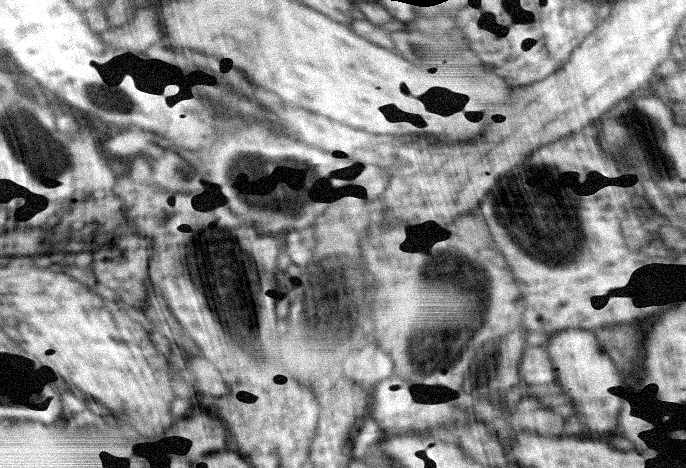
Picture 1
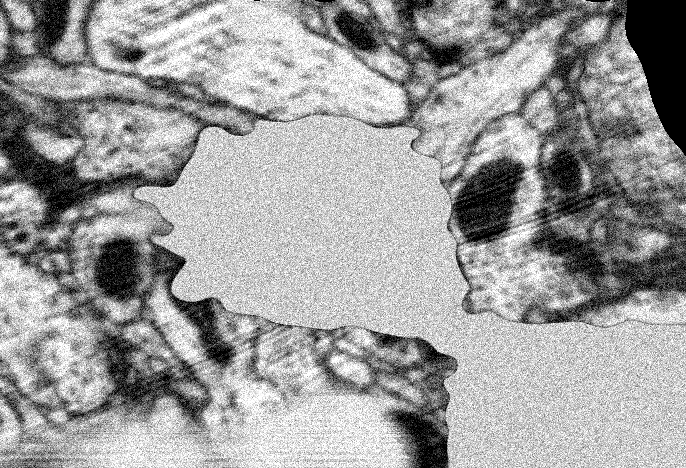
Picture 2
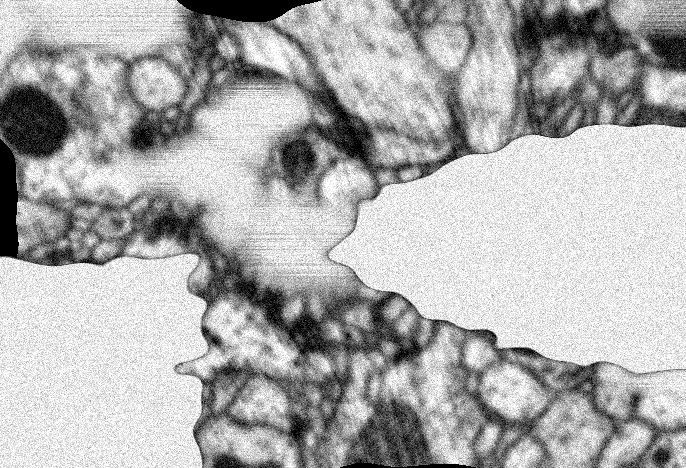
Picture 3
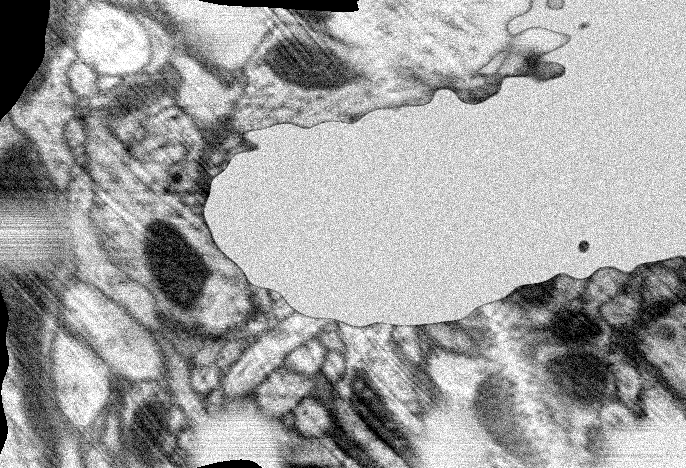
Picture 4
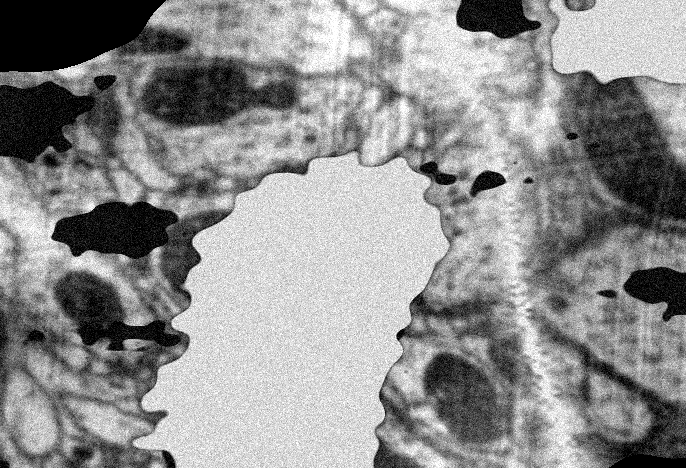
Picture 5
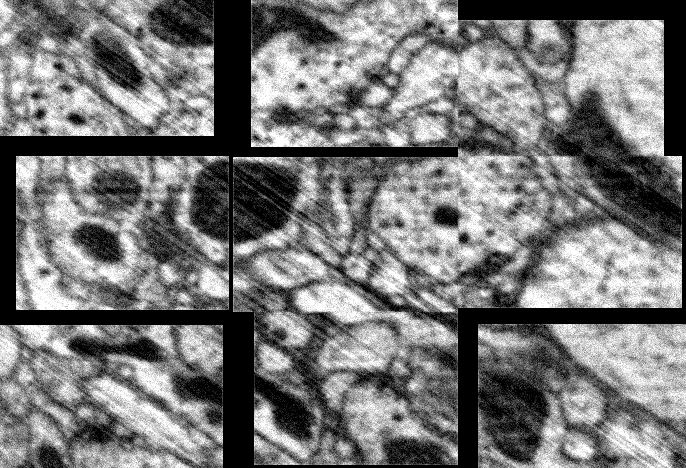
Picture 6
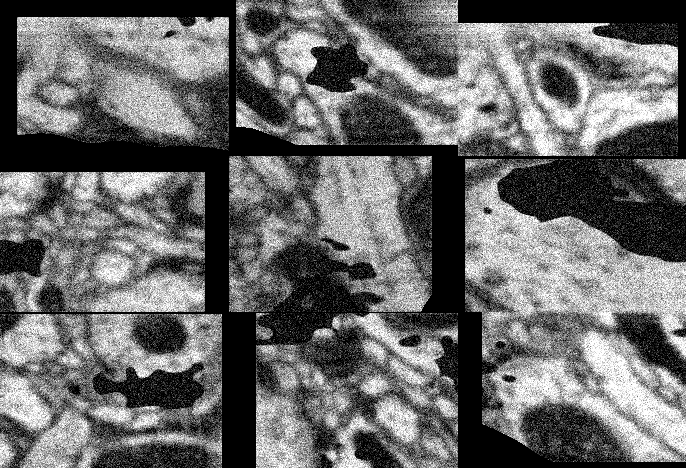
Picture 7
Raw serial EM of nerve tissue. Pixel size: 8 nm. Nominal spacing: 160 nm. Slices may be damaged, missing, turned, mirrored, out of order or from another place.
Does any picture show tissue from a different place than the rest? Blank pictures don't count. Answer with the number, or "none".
3

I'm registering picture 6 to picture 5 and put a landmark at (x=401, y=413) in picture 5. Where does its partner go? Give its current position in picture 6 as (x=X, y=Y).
(x=397, y=389)

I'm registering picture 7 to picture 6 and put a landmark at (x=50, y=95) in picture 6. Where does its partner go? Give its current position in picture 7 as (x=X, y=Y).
(x=469, y=102)

